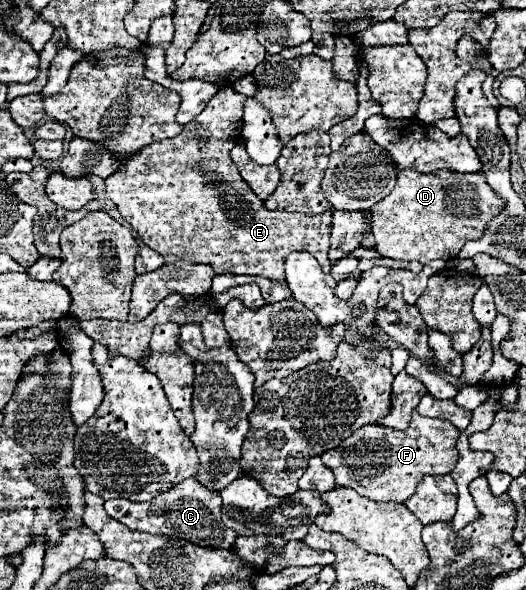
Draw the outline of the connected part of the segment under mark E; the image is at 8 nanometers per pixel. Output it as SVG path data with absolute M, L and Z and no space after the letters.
M223 88L219 94L213 96L205 110L183 128L179 136L159 140L147 148L141 148L115 174L111 174L105 180L107 196L115 202L123 220L139 234L141 242L159 252L165 258L165 264L171 264L175 260L187 260L193 264L209 264L217 274L233 272L263 276L271 280L285 280L283 260L287 258L287 254L309 252L317 258L325 274L331 272L327 260L331 210L323 214L267 210L231 162L229 150L241 138L243 102L245 98L233 88Z

